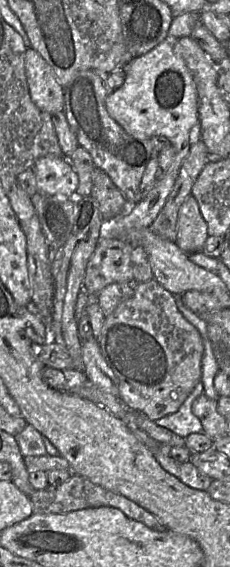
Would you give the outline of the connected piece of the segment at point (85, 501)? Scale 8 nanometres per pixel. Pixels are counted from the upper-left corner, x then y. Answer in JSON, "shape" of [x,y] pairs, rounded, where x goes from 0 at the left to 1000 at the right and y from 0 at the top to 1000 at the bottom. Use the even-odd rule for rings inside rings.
{"shape":[[[317,836],[296,848],[257,857],[213,854],[196,862],[152,864],[126,877],[143,891],[148,907],[291,907],[335,899],[461,892],[526,899],[552,912],[613,921],[665,935],[726,935],[678,910],[583,884],[409,854],[387,845],[339,836]]]}

